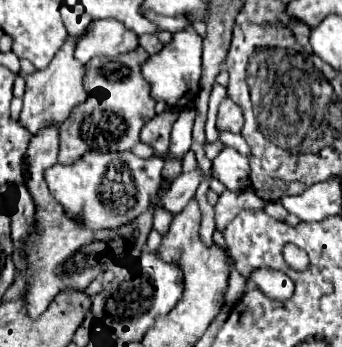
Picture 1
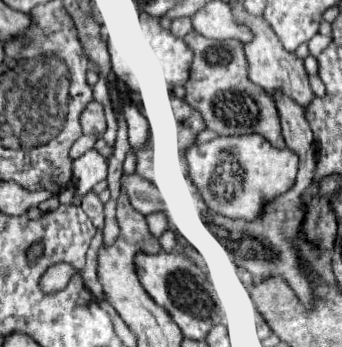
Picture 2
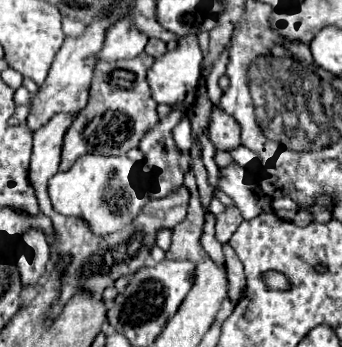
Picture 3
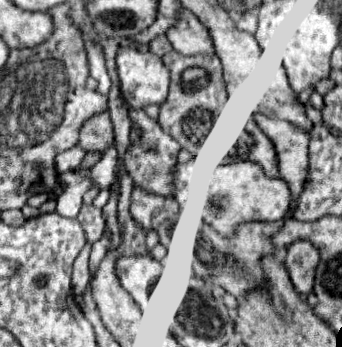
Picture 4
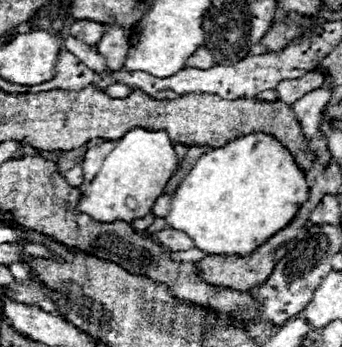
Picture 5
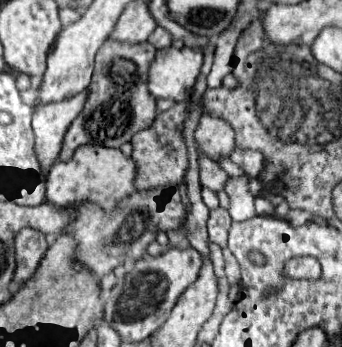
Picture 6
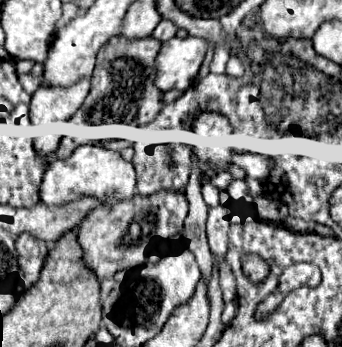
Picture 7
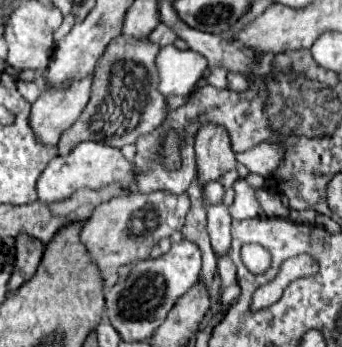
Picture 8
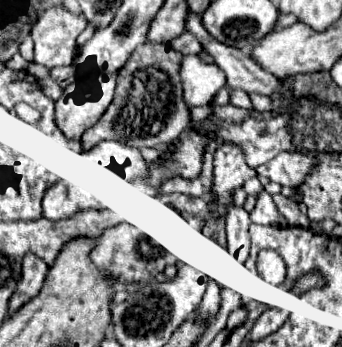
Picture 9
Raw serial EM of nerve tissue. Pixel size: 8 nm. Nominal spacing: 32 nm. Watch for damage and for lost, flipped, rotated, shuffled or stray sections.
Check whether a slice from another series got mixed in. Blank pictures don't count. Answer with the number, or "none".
5

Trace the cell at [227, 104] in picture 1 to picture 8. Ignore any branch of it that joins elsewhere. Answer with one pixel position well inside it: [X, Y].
[215, 157]

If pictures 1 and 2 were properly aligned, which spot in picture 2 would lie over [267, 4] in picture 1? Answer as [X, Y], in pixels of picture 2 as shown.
[43, 12]

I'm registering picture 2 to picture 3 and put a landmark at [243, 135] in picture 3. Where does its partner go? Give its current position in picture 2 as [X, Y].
[79, 129]

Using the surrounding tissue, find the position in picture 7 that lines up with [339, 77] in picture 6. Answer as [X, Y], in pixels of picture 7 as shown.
[339, 68]

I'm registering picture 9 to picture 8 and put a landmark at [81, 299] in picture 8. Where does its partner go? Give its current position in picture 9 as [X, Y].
[85, 316]

